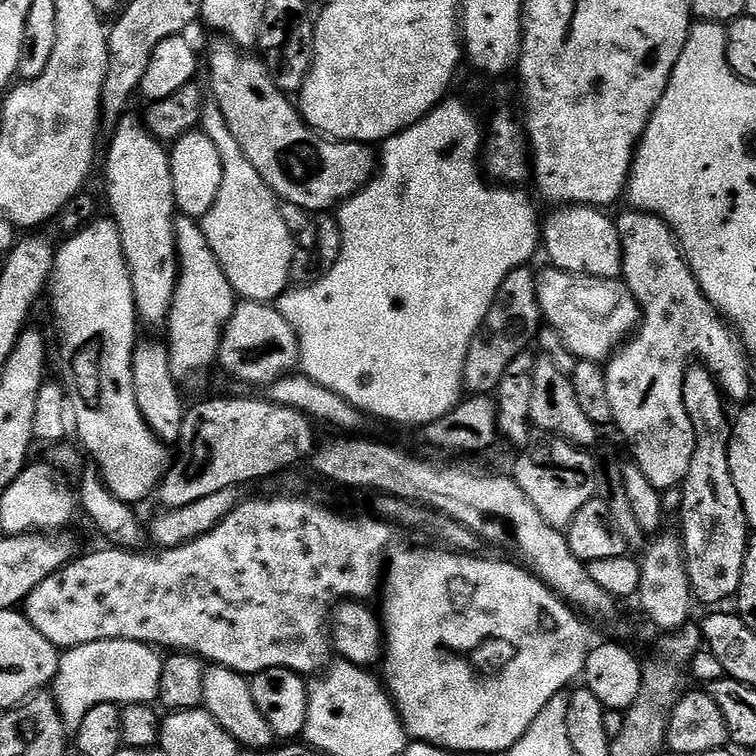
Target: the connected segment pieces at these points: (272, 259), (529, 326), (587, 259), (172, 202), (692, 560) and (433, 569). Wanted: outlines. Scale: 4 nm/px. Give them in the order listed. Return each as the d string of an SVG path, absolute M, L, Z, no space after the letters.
M205 103L200 116L202 131L218 146L222 158L222 186L214 206L202 218L202 227L210 250L218 258L232 291L240 300L253 300L259 304L272 304L283 292L289 291L296 248L292 245L292 232L280 213L281 201L262 182L262 174L250 166L250 158L242 154L222 110L214 103Z
M525 266L516 268L502 282L494 302L484 319L484 325L474 334L474 338L468 347L466 362L464 363L464 383L463 387L472 394L492 394L495 393L498 382L505 372L506 366L518 358L529 347L528 343L536 336L536 331L542 328L542 317L540 314L540 303L536 301L536 278L537 273L531 272L531 267Z
M569 204L567 206L557 207L555 210L552 210L552 213L548 216L548 221L543 221L542 224L542 252L545 252L548 255L547 263L551 265L553 268L557 268L558 270L562 270L563 272L572 272L576 276L593 276L594 278L598 278L599 280L616 280L617 277L623 273L624 270L624 251L622 250L622 242L620 241L620 235L618 234L618 230L616 229L616 221L610 215L607 216L607 211L601 210L596 206L585 206L582 204Z
M126 114L108 144L108 204L120 232L128 273L132 279L136 315L148 324L167 321L180 263L176 261L178 209L172 185L172 161L165 145L149 134L139 115Z
M706 366L689 367L688 373L684 375L684 381L682 382L682 402L686 406L686 414L690 414L690 422L694 426L694 434L696 435L696 445L694 446L694 452L690 458L690 468L686 474L683 485L680 488L680 510L678 513L678 519L680 519L680 529L678 529L678 535L680 543L682 545L682 551L684 553L684 569L688 576L688 585L692 588L693 597L697 601L700 600L704 604L716 604L712 606L720 606L723 600L731 601L736 595L736 591L740 589L740 575L742 574L742 566L744 565L744 555L748 549L748 538L750 535L750 525L746 514L744 513L744 507L742 506L742 498L738 494L738 486L734 486L734 478L730 474L730 462L728 461L728 441L730 439L729 433L726 431L726 424L724 428L724 404L726 405L726 396L722 391L721 385L718 383L717 377L713 376L712 371Z
M416 548L416 549L414 549L414 550L413 550L413 552L400 552L400 553L398 553L398 554L397 554L397 556L396 556L396 557L394 557L394 558L393 558L393 560L392 560L392 557L391 557L391 559L389 559L389 560L388 560L388 561L387 561L387 564L386 564L386 583L385 583L385 584L384 584L384 585L383 585L383 588L382 588L382 592L385 592L385 596L384 596L384 616L383 616L383 612L382 612L382 627L383 627L383 630L384 630L384 638L383 638L383 641L382 641L382 665L383 665L383 664L384 664L384 676L383 676L383 675L382 675L382 684L383 684L383 686L384 686L384 688L386 688L386 689L387 689L387 693L388 693L388 694L389 694L389 696L391 696L391 700L392 700L392 703L394 703L394 704L395 704L395 708L396 708L396 712L397 712L397 714L398 714L398 715L399 715L399 716L400 716L400 720L401 720L401 722L402 722L402 724L403 724L403 727L404 727L404 731L405 731L405 732L406 732L406 733L407 733L407 735L408 735L408 736L409 736L409 737L411 737L411 739L412 739L412 740L413 740L413 741L416 741L416 742L419 742L419 743L422 743L422 744L432 744L432 745L434 745L434 747L436 747L436 748L446 748L446 749L448 749L448 751L449 751L449 753L452 753L452 754L456 754L456 752L500 752L500 754L504 754L504 753L507 753L507 751L508 751L508 749L509 749L509 748L513 748L513 746L515 746L515 745L516 745L516 743L517 743L517 742L518 742L518 741L519 741L519 740L520 740L520 739L521 739L521 738L522 738L522 734L526 734L526 730L527 730L527 729L528 729L528 727L529 727L529 726L530 726L530 722L534 722L534 718L538 718L538 714L540 714L540 713L541 713L541 712L542 712L542 710L543 710L543 709L544 709L544 707L545 707L545 706L546 706L546 702L550 702L550 698L554 698L554 697L555 697L555 696L558 696L558 695L561 695L561 693L563 693L563 692L564 692L564 691L565 691L565 689L564 689L564 687L566 687L566 686L567 686L567 684L568 684L568 683L570 683L570 682L571 682L571 680L577 680L577 681L579 681L579 680L580 680L580 679L581 679L581 676L582 676L582 673L583 673L583 671L584 671L584 663L585 663L585 662L587 662L587 661L588 661L588 653L589 653L589 651L590 651L590 643L589 643L589 644L588 644L588 632L587 632L587 630L586 630L586 629L584 629L584 624L585 624L585 621L584 621L584 620L583 620L583 619L581 619L581 617L580 617L580 616L579 616L579 615L577 615L577 613L576 613L576 612L575 612L575 611L573 611L573 609L572 609L572 608L571 608L571 607L569 607L569 605L567 605L567 604L565 604L565 603L564 603L564 601L563 601L563 600L561 600L561 599L560 599L560 597L559 597L559 596L557 596L557 595L556 595L556 593L554 593L554 592L551 592L551 590L550 590L550 589L549 589L549 588L548 588L548 587L547 587L547 586L546 586L546 585L545 585L545 584L543 584L543 583L542 583L542 582L541 582L541 581L540 581L540 580L539 580L539 579L538 579L538 578L537 578L537 577L536 577L536 576L533 576L533 575L532 575L532 573L531 573L531 571L529 571L529 569L528 569L528 568L527 568L527 567L524 567L524 566L521 566L521 565L520 565L520 564L519 564L519 563L516 563L516 564L517 564L517 565L516 565L516 564L507 564L507 562L506 562L506 561L504 561L504 560L476 560L476 559L480 559L480 558L473 558L473 557L472 557L472 556L471 556L471 555L468 555L468 554L461 554L461 553L459 553L459 552L457 552L457 551L455 551L455 550L440 550L440 551L444 551L444 552L427 552L427 550L426 550L426 549L424 549L424 548Z

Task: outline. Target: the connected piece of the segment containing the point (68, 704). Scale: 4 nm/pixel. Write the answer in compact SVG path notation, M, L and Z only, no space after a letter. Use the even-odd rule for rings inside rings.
M133 640L90 642L61 655L50 695L56 701L65 729L75 730L94 706L152 704L160 695L161 676L162 656L153 645Z

